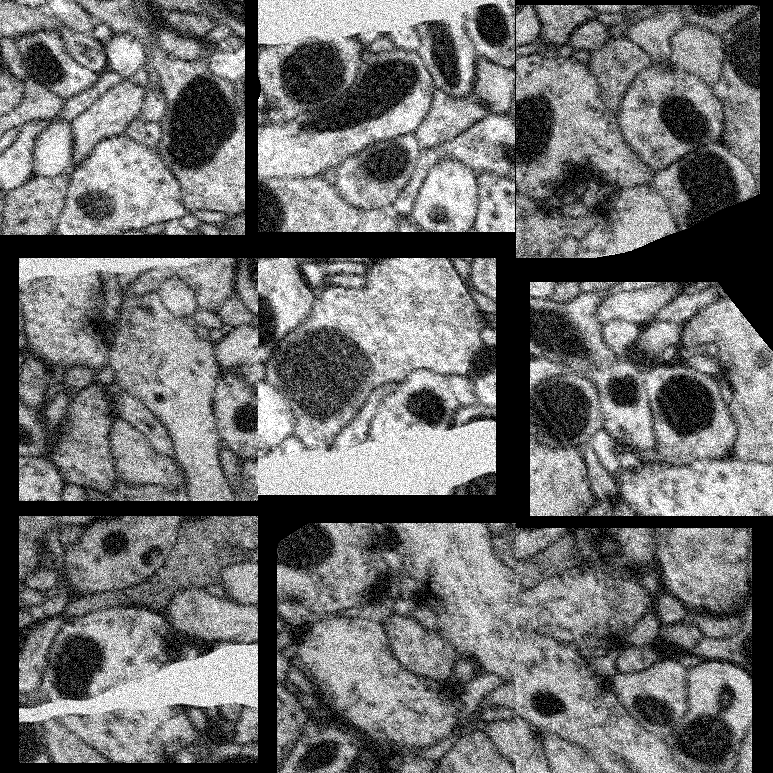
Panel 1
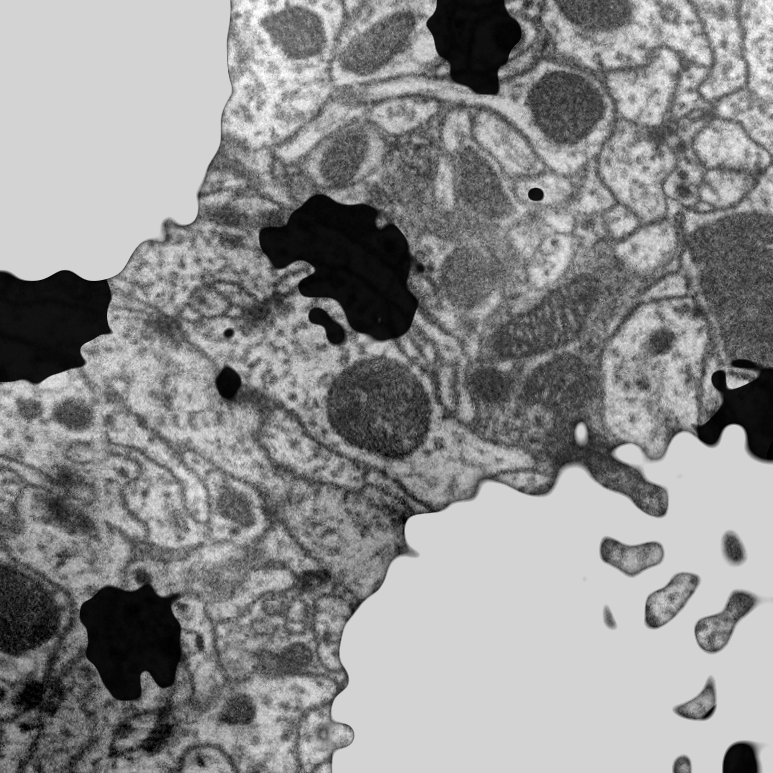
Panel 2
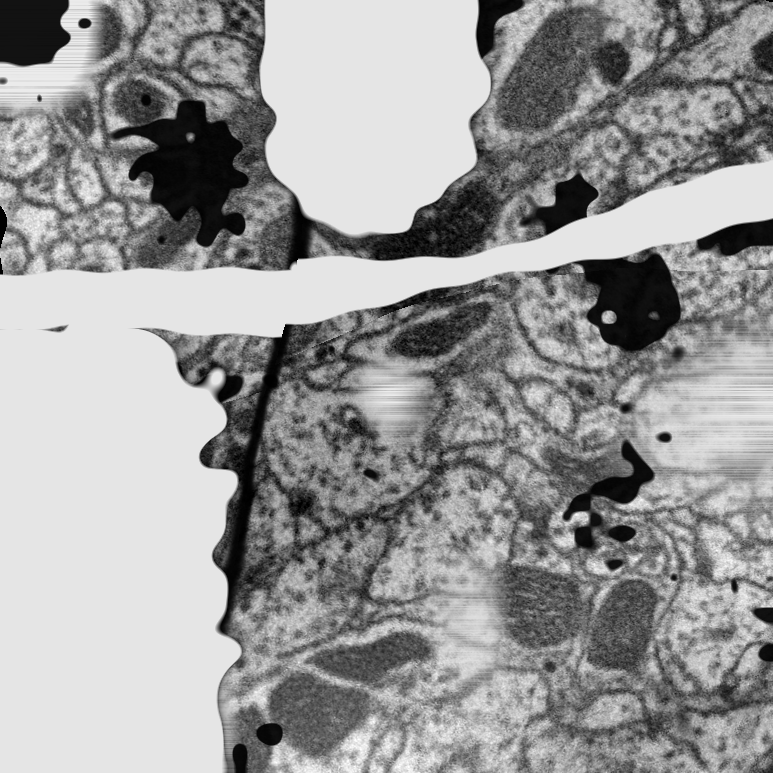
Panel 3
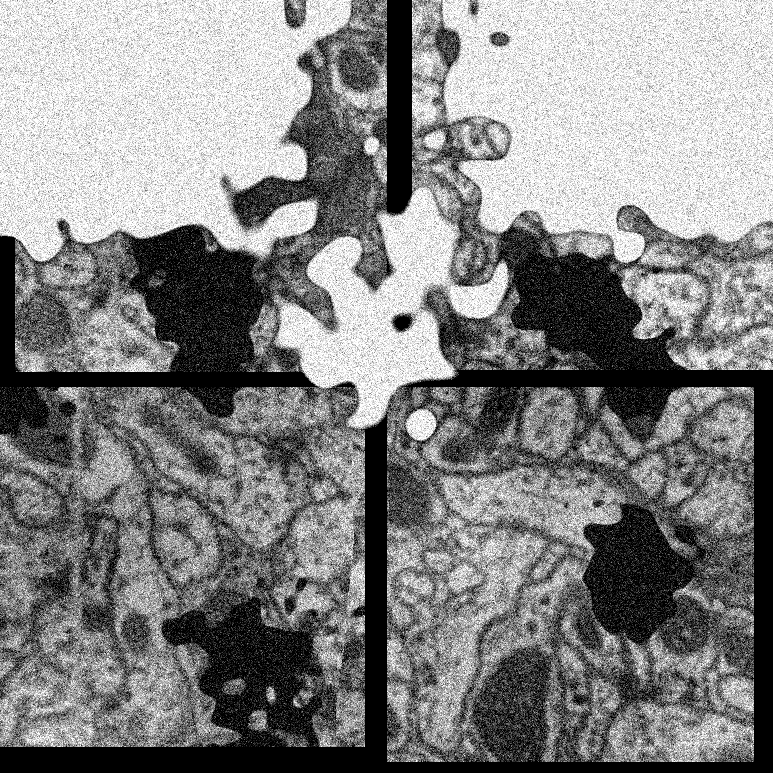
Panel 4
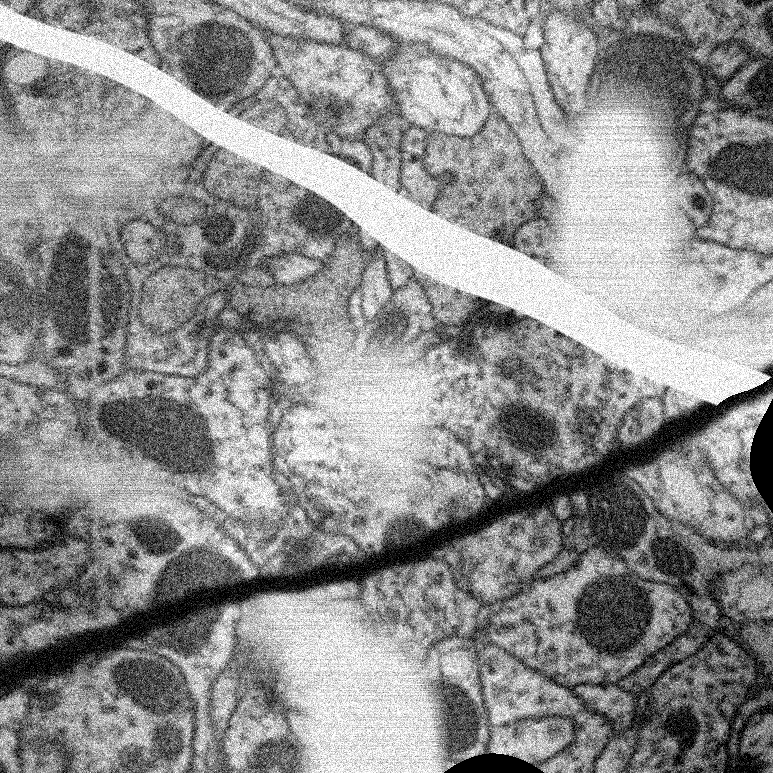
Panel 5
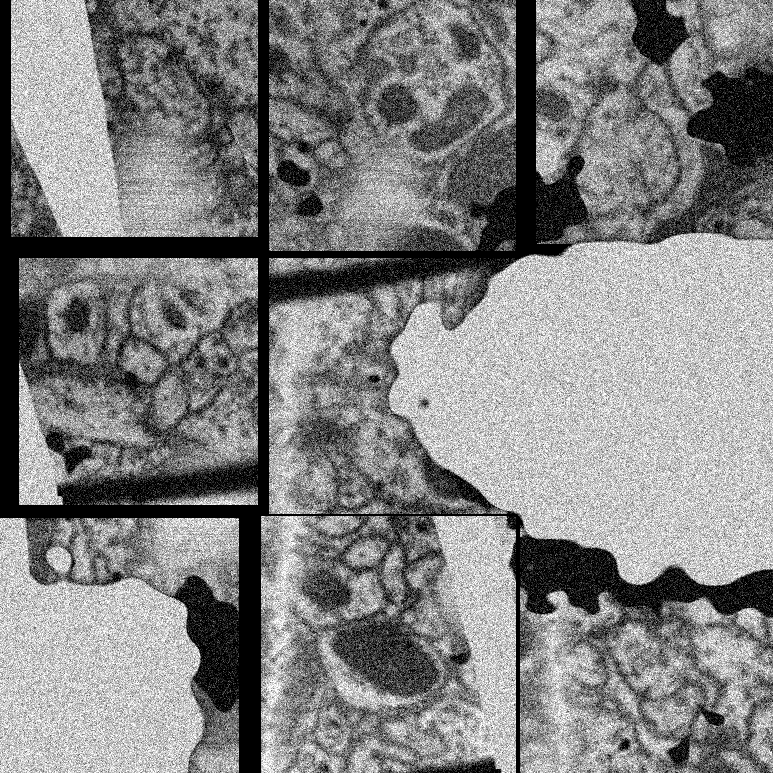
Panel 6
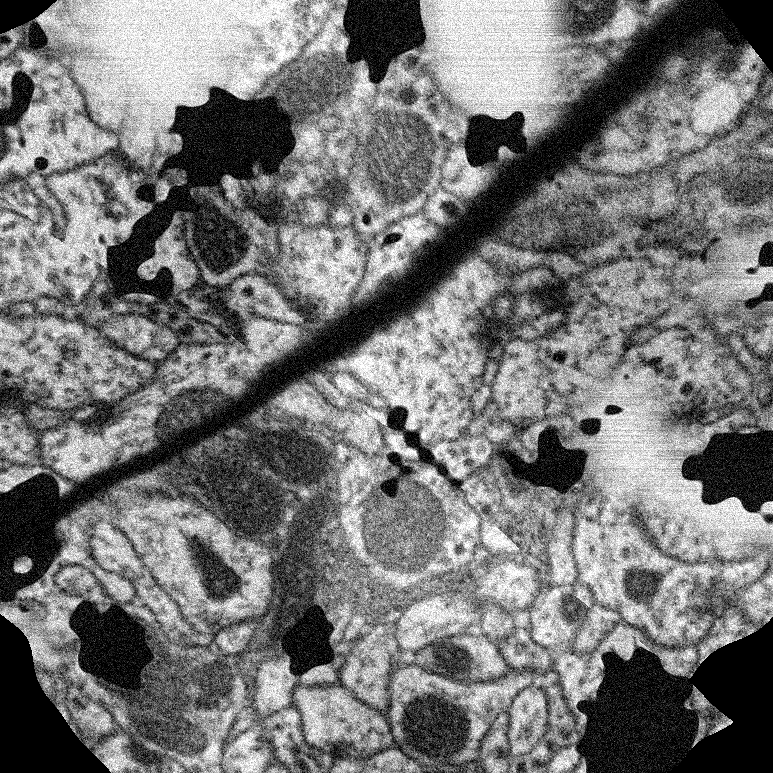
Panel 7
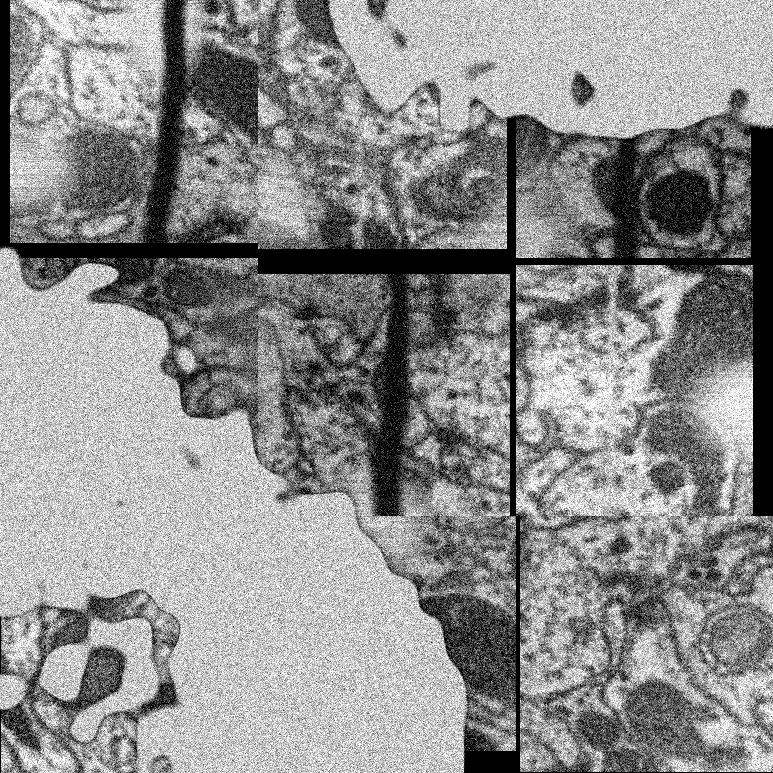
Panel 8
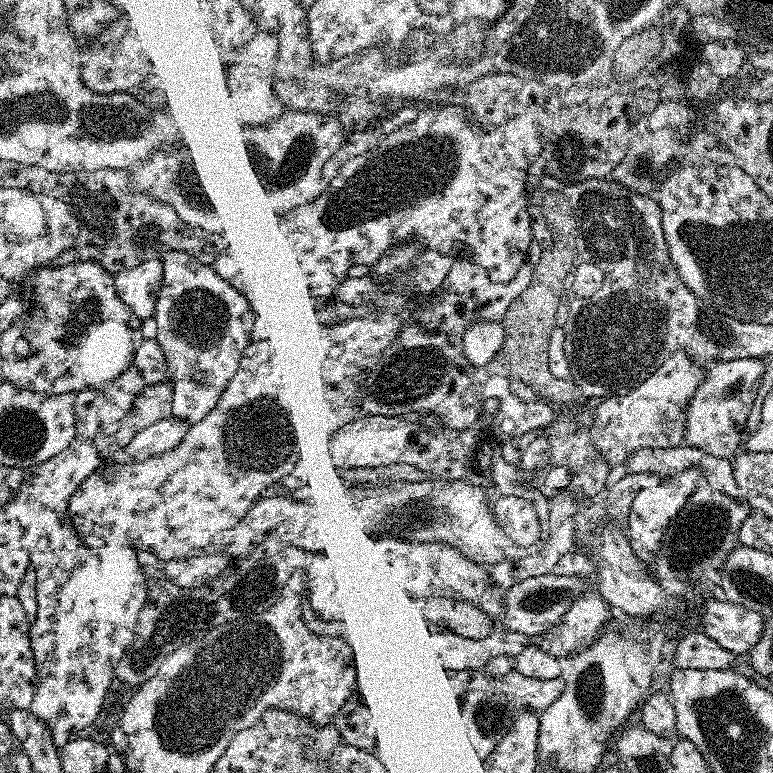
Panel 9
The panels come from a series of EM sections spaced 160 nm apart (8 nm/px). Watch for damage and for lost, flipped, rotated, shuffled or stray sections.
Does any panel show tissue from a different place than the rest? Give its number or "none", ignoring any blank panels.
1

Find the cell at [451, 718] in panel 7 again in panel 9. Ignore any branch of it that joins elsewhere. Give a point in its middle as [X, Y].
[734, 627]

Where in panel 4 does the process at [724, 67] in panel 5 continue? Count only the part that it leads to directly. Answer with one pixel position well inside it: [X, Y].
[648, 474]

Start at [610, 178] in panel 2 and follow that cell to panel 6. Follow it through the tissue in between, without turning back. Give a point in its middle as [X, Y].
[144, 363]

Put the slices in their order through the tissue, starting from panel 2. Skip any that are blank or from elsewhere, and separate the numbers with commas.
2, 7, 3, 6, 4, 9, 8, 5

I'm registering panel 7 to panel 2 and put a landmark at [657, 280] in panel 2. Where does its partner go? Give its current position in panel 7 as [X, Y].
[245, 633]

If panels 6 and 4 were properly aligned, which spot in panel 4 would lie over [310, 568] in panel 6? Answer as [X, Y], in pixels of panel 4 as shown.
[366, 67]

